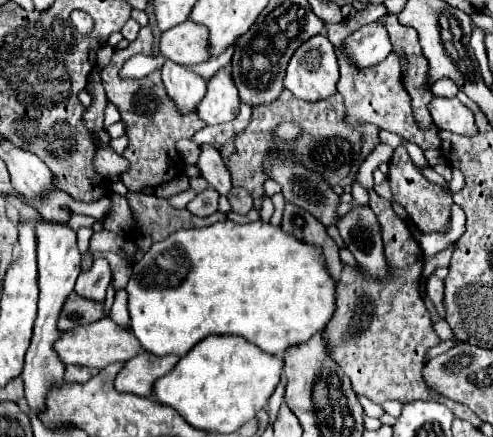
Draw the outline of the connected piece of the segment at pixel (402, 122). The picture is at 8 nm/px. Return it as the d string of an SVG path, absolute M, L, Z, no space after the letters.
M336 47L336 54L339 61L340 78L337 82L337 90L343 94L345 98L345 106L347 106L347 122L351 124L375 124L377 128L389 130L399 134L401 138L405 138L407 142L417 144L423 150L440 149L441 138L437 130L431 128L421 128L415 118L413 118L413 110L411 110L411 98L409 94L405 94L401 80L399 80L399 58L397 56L387 56L381 64L369 68L369 70L353 70L349 66L349 60L340 47Z

